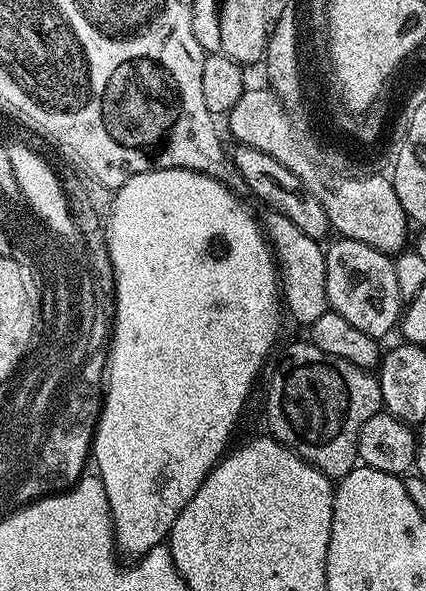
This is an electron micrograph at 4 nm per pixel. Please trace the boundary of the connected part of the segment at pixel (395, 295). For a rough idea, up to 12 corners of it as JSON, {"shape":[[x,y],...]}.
{"shape":[[342,237],[328,306],[382,339],[403,312],[394,260]]}

